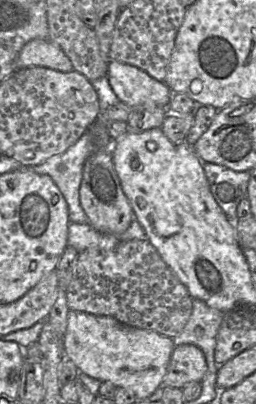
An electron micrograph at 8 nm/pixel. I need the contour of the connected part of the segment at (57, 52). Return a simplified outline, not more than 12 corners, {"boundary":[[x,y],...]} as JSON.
{"boundary":[[49,39],[20,50],[16,69],[42,66],[70,72],[73,65]]}

